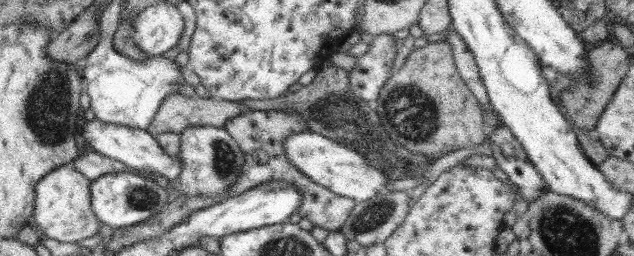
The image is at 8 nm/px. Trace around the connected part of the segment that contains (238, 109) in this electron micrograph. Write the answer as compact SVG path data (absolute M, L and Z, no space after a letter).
M172 94L162 100L147 131L159 134L170 131L180 133L192 126L223 128L229 119L246 111L237 102L212 97L192 99L182 94Z

